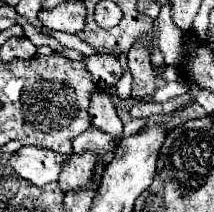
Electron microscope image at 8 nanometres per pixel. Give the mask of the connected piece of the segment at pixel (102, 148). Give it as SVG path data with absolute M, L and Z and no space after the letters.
M90 126L80 136L76 136L72 142L72 148L76 154L80 154L82 150L92 150L98 158L104 158L104 164L112 162L114 150L116 150L116 146L112 146L112 138L108 138L108 134L104 134L94 126Z

